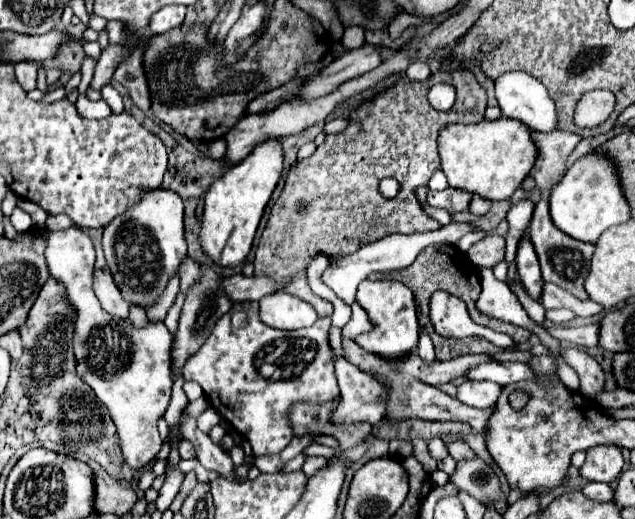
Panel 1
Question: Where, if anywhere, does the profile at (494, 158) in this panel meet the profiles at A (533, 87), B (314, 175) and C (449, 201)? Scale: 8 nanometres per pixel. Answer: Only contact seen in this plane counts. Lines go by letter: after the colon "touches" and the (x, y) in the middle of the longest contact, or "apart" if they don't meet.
A: touches (518, 121)
B: touches (444, 128)
C: touches (462, 189)

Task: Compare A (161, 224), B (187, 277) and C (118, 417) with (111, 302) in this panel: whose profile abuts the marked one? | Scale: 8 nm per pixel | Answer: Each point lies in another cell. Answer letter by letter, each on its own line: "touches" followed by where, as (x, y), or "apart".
A: touches (117, 287)
B: apart
C: touches (100, 302)

